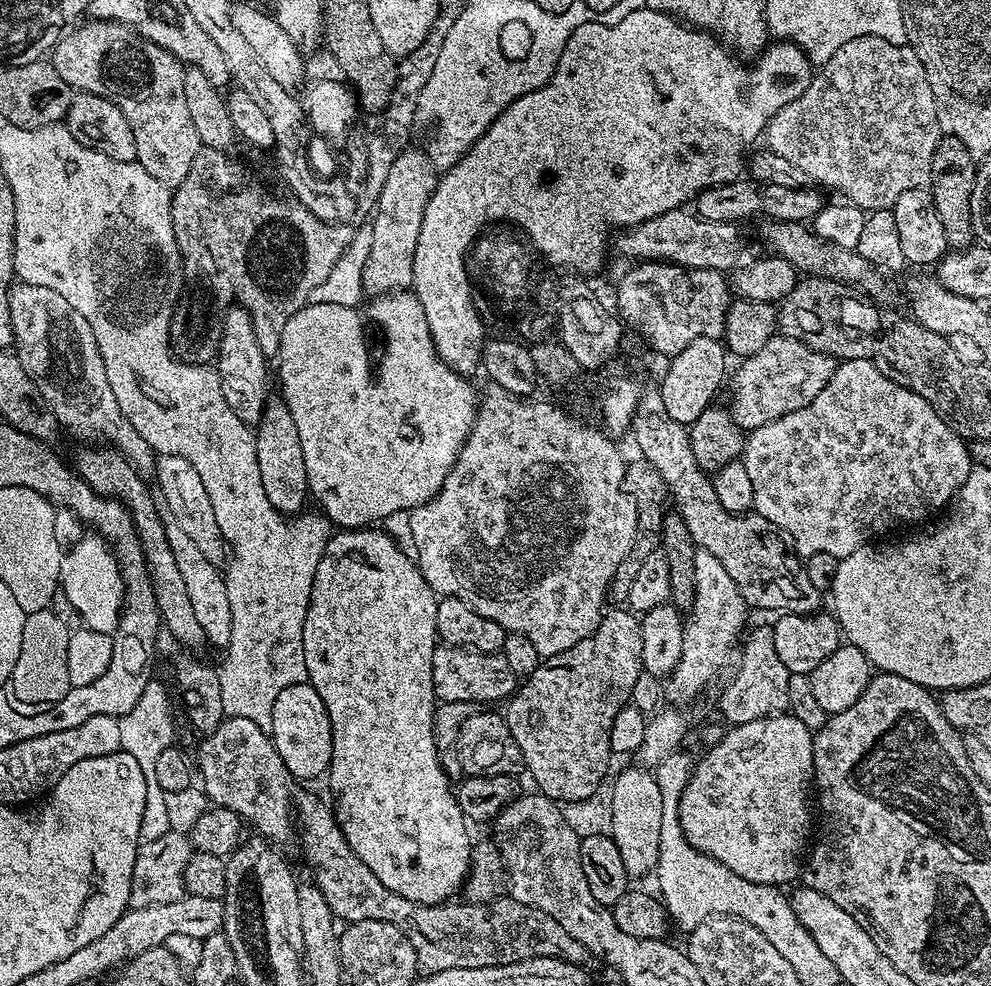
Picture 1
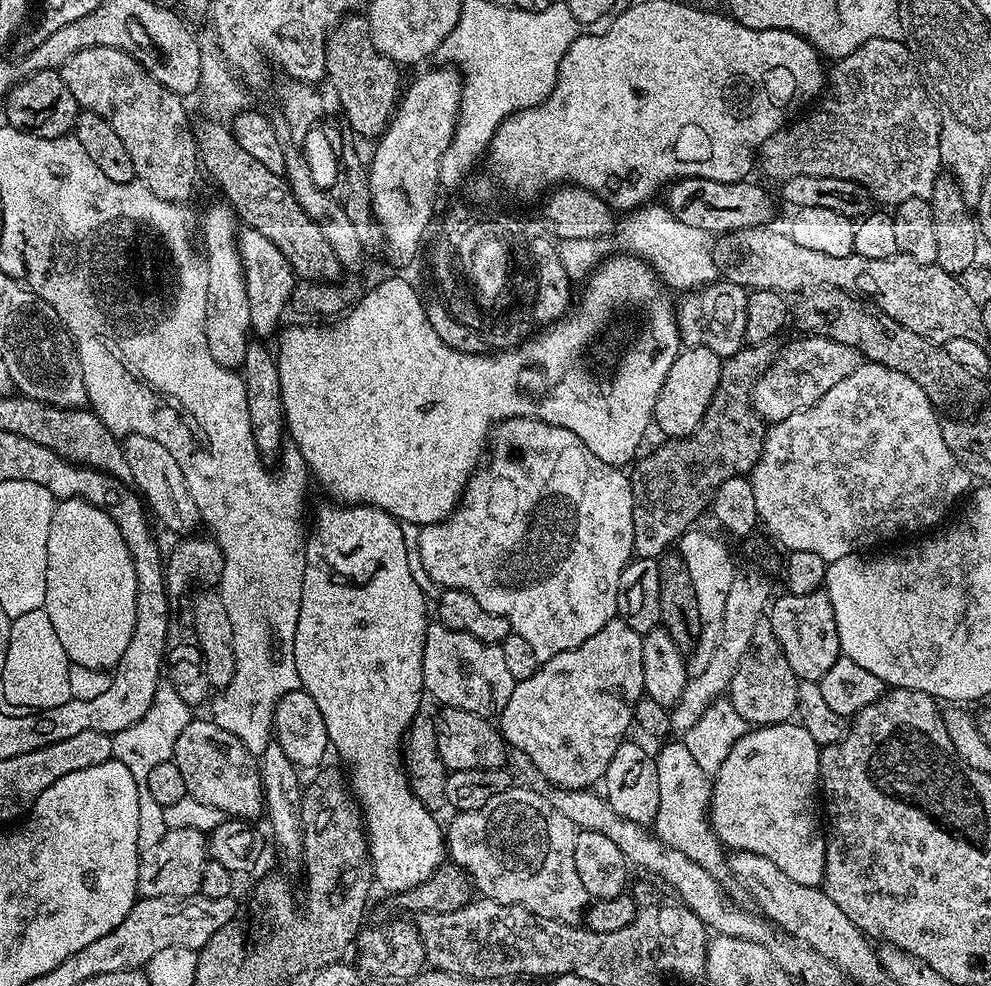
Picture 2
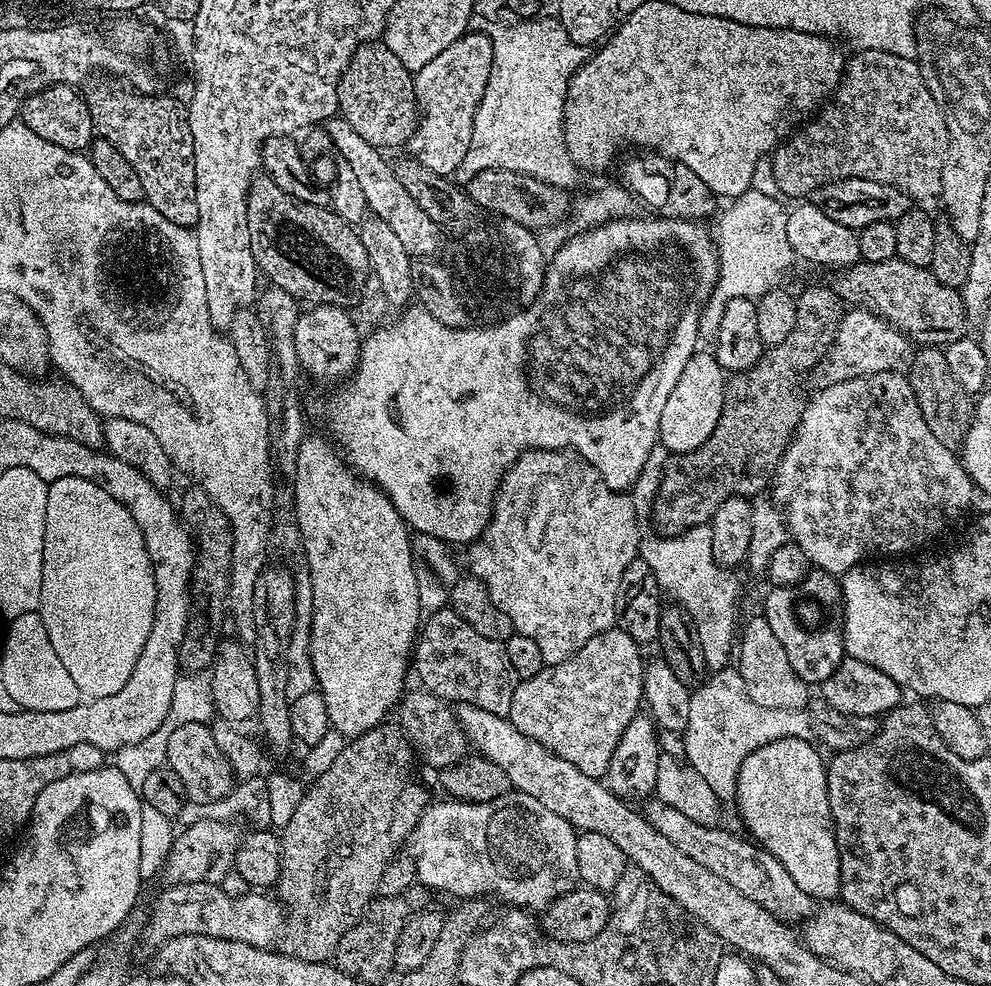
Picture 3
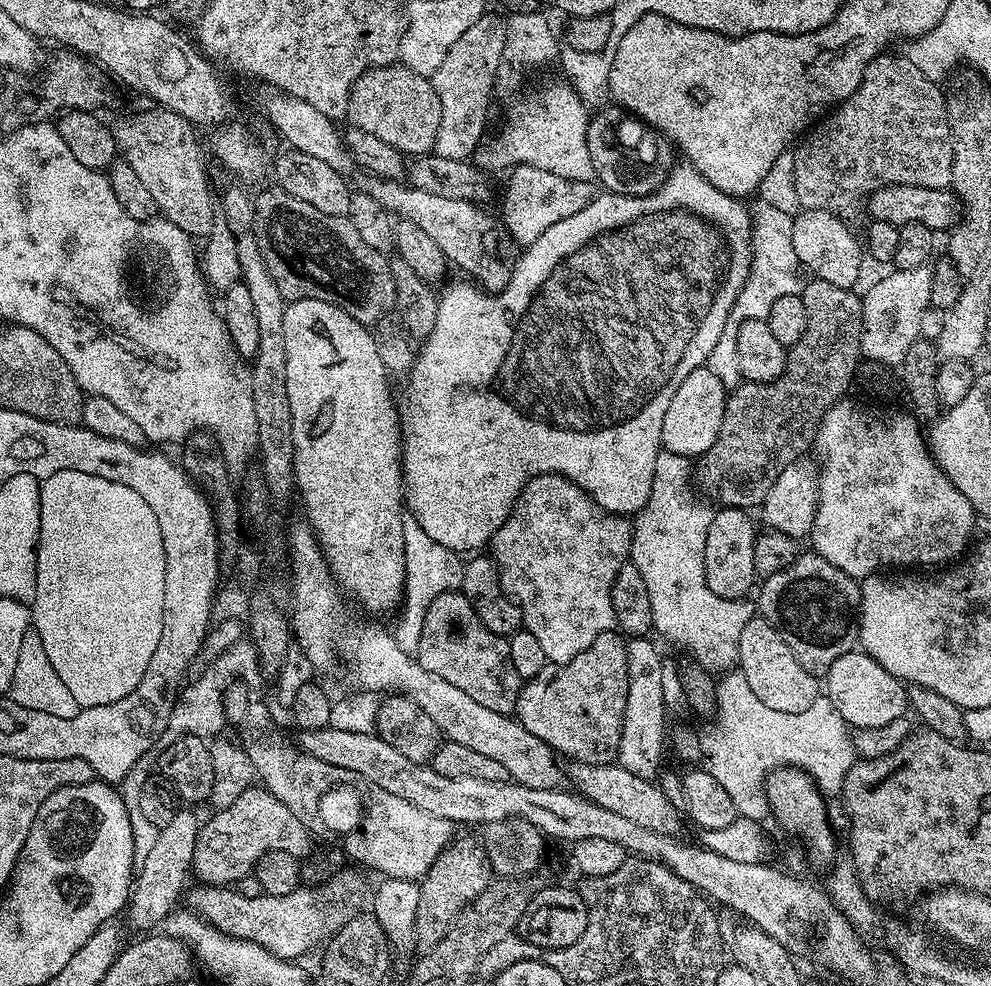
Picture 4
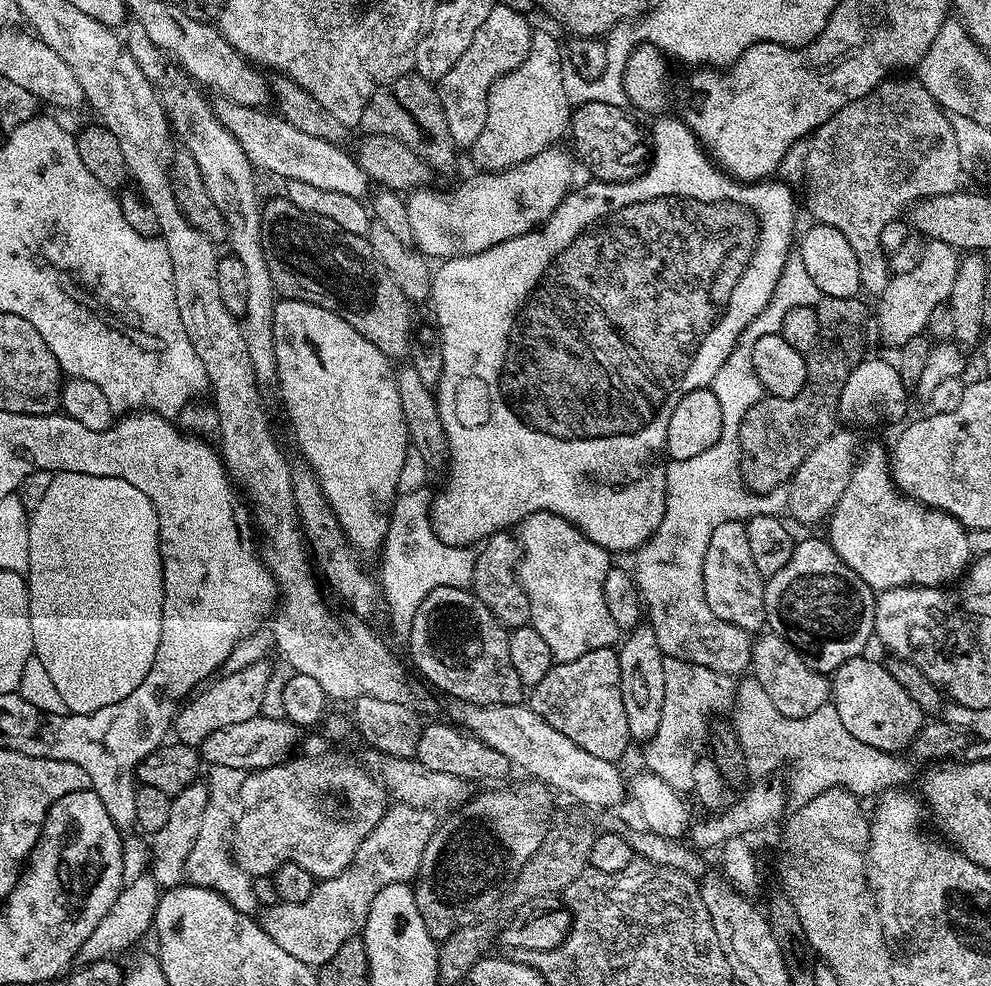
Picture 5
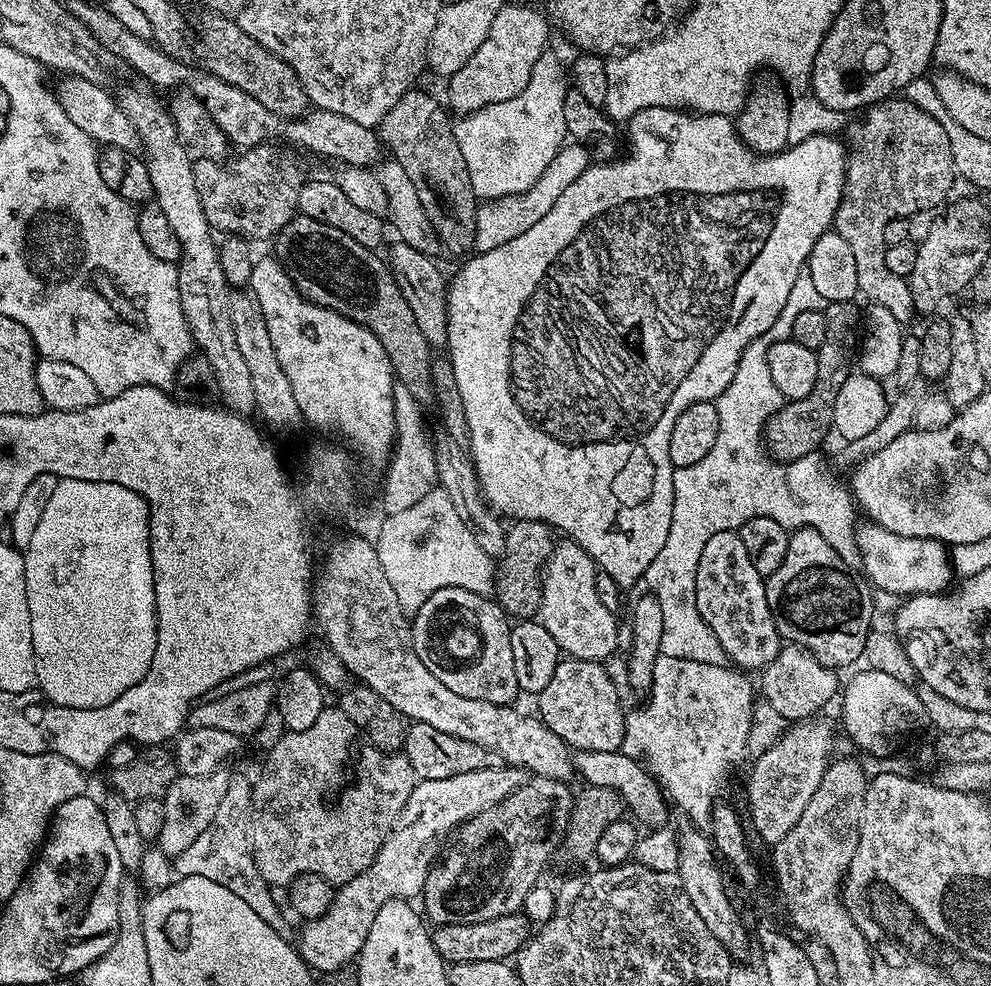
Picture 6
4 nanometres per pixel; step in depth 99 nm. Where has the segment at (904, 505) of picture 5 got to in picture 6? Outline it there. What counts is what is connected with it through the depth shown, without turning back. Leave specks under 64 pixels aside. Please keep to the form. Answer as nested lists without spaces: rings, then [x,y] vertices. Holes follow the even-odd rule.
[[[864,522],[856,529],[856,545],[860,551],[859,567],[863,575],[875,589],[888,593],[889,597],[940,594],[954,579],[952,557],[940,540],[906,538],[871,522]]]

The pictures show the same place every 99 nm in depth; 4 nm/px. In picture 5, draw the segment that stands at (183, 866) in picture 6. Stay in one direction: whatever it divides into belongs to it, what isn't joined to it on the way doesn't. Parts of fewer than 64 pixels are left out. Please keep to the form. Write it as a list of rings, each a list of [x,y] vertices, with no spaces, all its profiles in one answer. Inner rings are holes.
[[[211,766],[207,772],[206,811],[202,814],[202,826],[198,829],[194,850],[190,850],[190,858],[186,858],[184,880],[199,888],[214,890],[226,898],[226,902],[230,902],[236,912],[252,914],[258,908],[252,877],[239,868],[230,851],[232,830],[236,827],[236,817],[240,810],[240,791],[246,774],[242,770],[234,770],[234,766]]]

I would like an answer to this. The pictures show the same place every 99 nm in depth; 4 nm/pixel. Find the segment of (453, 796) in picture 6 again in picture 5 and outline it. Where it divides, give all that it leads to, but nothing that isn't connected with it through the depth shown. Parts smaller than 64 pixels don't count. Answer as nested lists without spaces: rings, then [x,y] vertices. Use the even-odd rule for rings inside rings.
[[[399,802],[393,803],[385,811],[378,826],[374,826],[372,833],[362,842],[362,846],[358,846],[356,857],[350,862],[350,866],[346,866],[346,870],[342,870],[342,874],[329,880],[319,881],[310,894],[310,898],[306,898],[306,902],[290,902],[289,904],[281,902],[272,908],[263,909],[262,927],[264,932],[270,934],[270,938],[274,938],[274,942],[278,942],[278,946],[282,946],[282,950],[286,950],[286,954],[294,954],[294,958],[298,958],[298,962],[306,962],[313,966],[330,962],[330,958],[334,958],[334,954],[338,954],[342,942],[359,937],[363,933],[364,923],[370,914],[370,906],[374,902],[374,898],[378,898],[378,890],[391,884],[409,883],[419,873],[424,847],[428,839],[432,837],[434,827],[432,816],[431,811],[423,808],[412,808],[409,804]]]

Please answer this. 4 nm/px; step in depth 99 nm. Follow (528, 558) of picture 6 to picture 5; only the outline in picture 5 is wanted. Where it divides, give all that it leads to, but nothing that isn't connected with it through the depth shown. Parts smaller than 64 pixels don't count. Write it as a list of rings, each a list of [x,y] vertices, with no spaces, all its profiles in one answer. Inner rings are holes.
[[[505,530],[496,532],[493,536],[489,536],[483,541],[482,547],[476,552],[476,561],[474,562],[474,578],[472,579],[470,588],[476,593],[476,597],[482,602],[482,606],[486,606],[486,610],[490,610],[490,614],[494,614],[496,621],[506,629],[527,628],[530,624],[530,598],[526,594],[526,590],[522,590],[518,569],[520,566],[520,541],[511,531]]]

